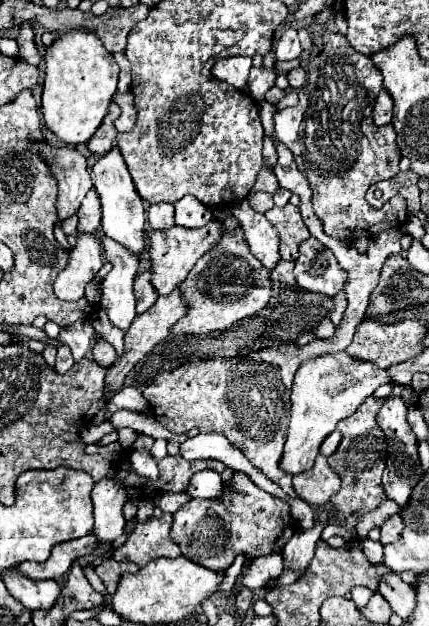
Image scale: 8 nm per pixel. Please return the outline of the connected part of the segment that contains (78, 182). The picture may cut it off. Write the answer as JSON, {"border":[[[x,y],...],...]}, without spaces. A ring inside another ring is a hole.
{"border":[[[32,140],[32,144],[38,144],[40,156],[48,164],[58,184],[56,208],[58,208],[60,220],[66,220],[74,212],[78,212],[84,196],[92,188],[86,158],[76,148],[68,148],[68,146],[58,148],[44,140]]]}

